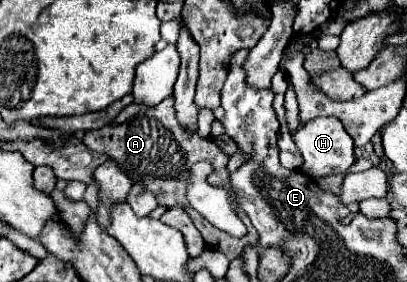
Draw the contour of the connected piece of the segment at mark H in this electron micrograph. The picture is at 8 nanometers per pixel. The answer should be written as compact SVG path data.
M322 117L322 119L312 119L310 123L304 123L294 133L294 143L298 145L300 155L304 159L300 171L310 179L318 179L318 177L324 177L324 175L336 175L336 173L346 175L348 169L356 161L356 157L354 157L354 141L346 133L344 125L338 123L338 119Z

